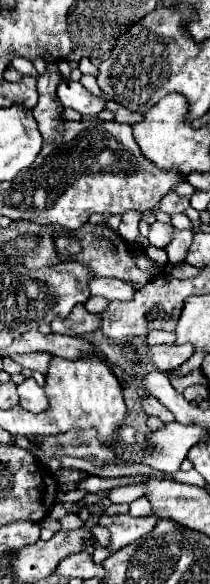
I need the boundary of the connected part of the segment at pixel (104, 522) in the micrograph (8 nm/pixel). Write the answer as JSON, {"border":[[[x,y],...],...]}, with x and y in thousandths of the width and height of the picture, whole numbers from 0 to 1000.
{"border":[[[552,880],[552,884],[476,884],[467,901],[495,901],[524,908],[524,932],[505,935],[505,942],[543,949],[552,942],[705,914],[743,901],[743,890],[724,890],[724,884],[629,887],[610,880]]]}

